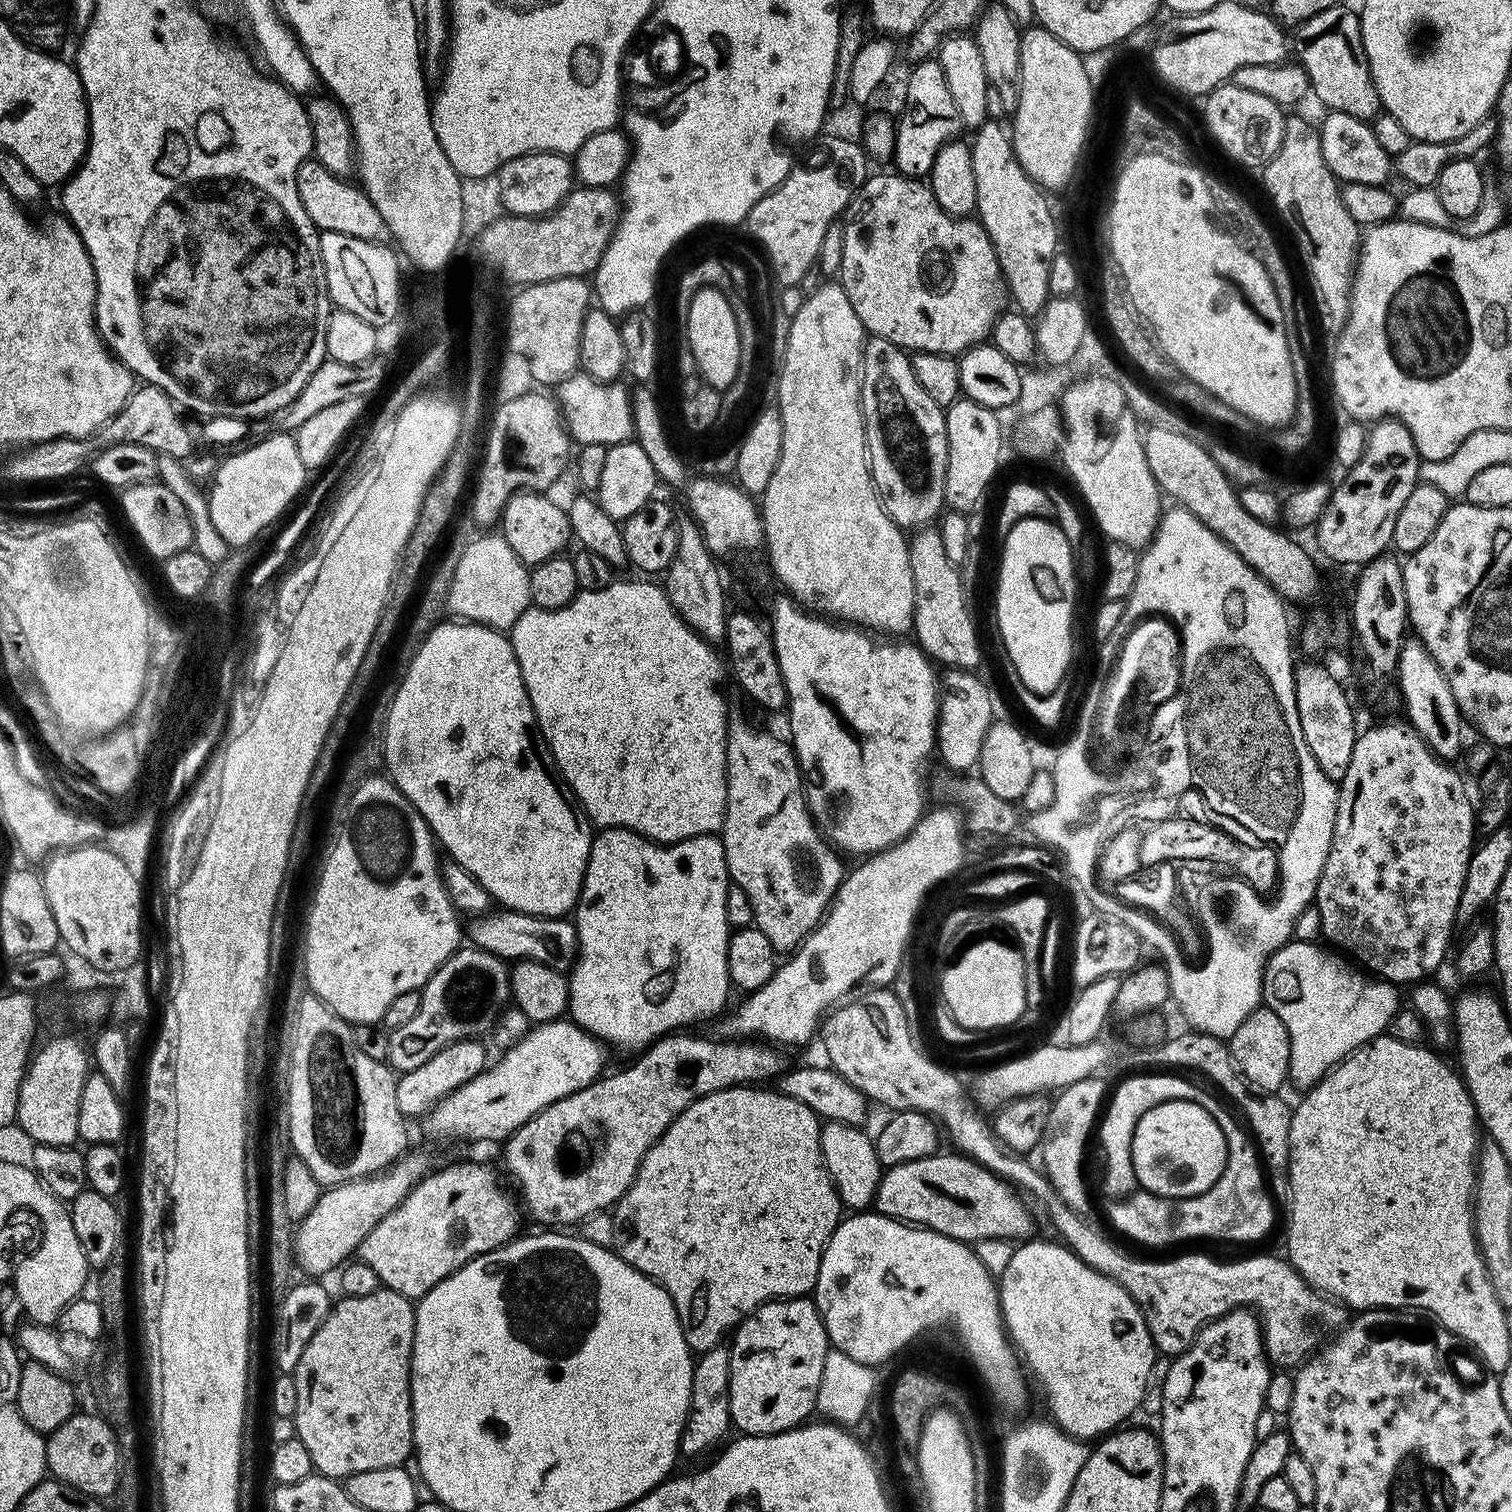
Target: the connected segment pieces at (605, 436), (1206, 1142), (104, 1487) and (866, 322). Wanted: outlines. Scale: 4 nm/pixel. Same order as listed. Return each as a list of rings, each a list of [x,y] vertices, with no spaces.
[[[577,370],[565,380],[560,381],[555,389],[554,396],[564,413],[564,423],[569,436],[577,445],[586,444],[623,444],[631,441],[634,436],[632,421],[633,393],[623,388],[623,383],[613,382],[604,384]]]
[[[1171,1100],[1165,1104],[1154,1106],[1154,1110],[1142,1114],[1138,1126],[1134,1128],[1132,1161],[1134,1162],[1136,1182],[1143,1191],[1152,1192],[1155,1196],[1169,1196],[1175,1200],[1181,1200],[1187,1196],[1197,1196],[1210,1190],[1210,1186],[1214,1186],[1214,1182],[1218,1182],[1218,1178],[1226,1166],[1227,1157],[1226,1138],[1218,1126],[1218,1122],[1214,1122],[1214,1118],[1210,1118],[1210,1114],[1206,1114],[1206,1110],[1202,1110],[1202,1106],[1189,1100]]]
[[[73,1413],[58,1430],[49,1433],[47,1446],[48,1472],[53,1479],[79,1489],[93,1498],[111,1497],[119,1485],[119,1441],[104,1418],[97,1413]]]
[[[895,174],[896,176],[869,175],[863,184],[859,185],[854,199],[847,209],[844,224],[844,241],[840,244],[840,276],[839,284],[846,290],[850,298],[850,306],[854,306],[854,314],[862,322],[865,333],[886,338],[909,353],[938,352],[941,354],[963,354],[978,344],[983,344],[991,337],[992,327],[996,319],[1004,315],[1010,304],[1010,289],[1005,283],[1003,270],[996,256],[996,246],[988,229],[976,218],[957,218],[946,214],[942,206],[934,198],[931,187],[923,179]]]

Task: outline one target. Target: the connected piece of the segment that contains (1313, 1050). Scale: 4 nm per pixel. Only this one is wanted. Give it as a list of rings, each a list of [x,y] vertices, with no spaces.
[[[1293,939],[1271,953],[1264,966],[1262,1000],[1267,1008],[1278,1014],[1278,1018],[1282,1018],[1282,1026],[1286,1026],[1286,1034],[1290,1038],[1288,1080],[1296,1083],[1300,1090],[1307,1090],[1318,1084],[1320,1079],[1327,1072],[1332,1071],[1341,1060],[1381,1035],[1394,1018],[1394,1014],[1402,1007],[1400,996],[1396,993],[1399,992],[1397,985],[1386,980],[1364,975],[1365,977],[1357,978],[1356,989],[1353,992],[1344,988],[1344,976],[1336,965],[1337,953],[1327,947],[1319,948],[1318,945],[1319,943],[1316,942],[1308,943]]]

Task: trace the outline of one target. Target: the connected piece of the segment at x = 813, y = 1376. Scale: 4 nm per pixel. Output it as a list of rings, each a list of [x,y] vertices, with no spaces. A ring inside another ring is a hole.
[[[811,1299],[769,1300],[745,1316],[730,1340],[733,1425],[740,1427],[739,1431],[745,1436],[769,1436],[805,1423],[816,1407],[822,1366],[826,1366],[829,1350],[820,1311]]]

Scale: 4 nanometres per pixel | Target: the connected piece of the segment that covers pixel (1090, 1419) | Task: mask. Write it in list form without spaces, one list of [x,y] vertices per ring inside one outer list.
[[[1036,1239],[1013,1247],[1016,1249],[1005,1262],[1004,1273],[998,1276],[1000,1315],[1023,1367],[1044,1391],[1051,1419],[1066,1434],[1092,1442],[1119,1429],[1123,1420],[1141,1407],[1158,1349],[1139,1304],[1123,1286],[1086,1266],[1063,1243]]]

